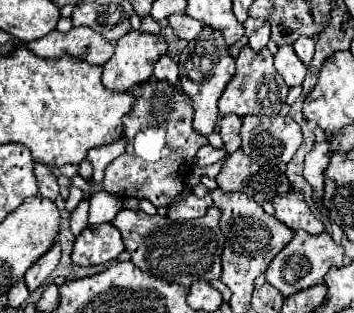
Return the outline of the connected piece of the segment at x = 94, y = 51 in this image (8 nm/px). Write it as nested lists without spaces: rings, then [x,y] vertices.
[[[74,27],[68,33],[54,29],[46,37],[30,41],[26,47],[42,59],[58,59],[62,55],[70,55],[90,65],[104,65],[114,55],[114,45],[102,39],[102,35],[90,27]]]

